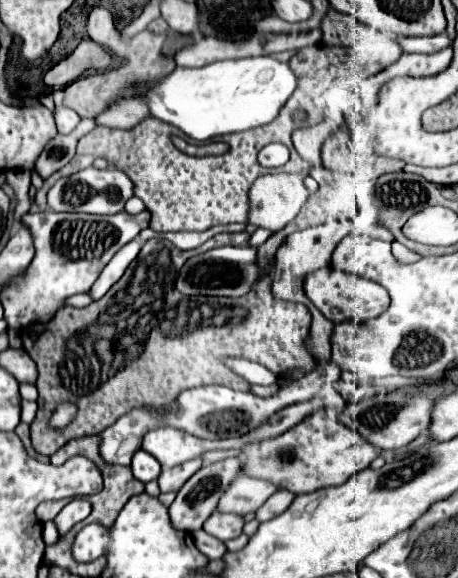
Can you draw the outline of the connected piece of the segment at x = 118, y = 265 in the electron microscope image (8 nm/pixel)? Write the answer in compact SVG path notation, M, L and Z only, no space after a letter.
M133 242L133 250L119 250L113 258L111 258L111 262L103 268L103 272L99 274L99 278L95 280L95 284L93 284L93 288L87 292L89 296L91 296L91 300L99 300L101 296L105 296L105 292L123 276L123 272L125 272L125 268L129 266L129 262L139 254L139 250L141 250L141 244L139 242Z

